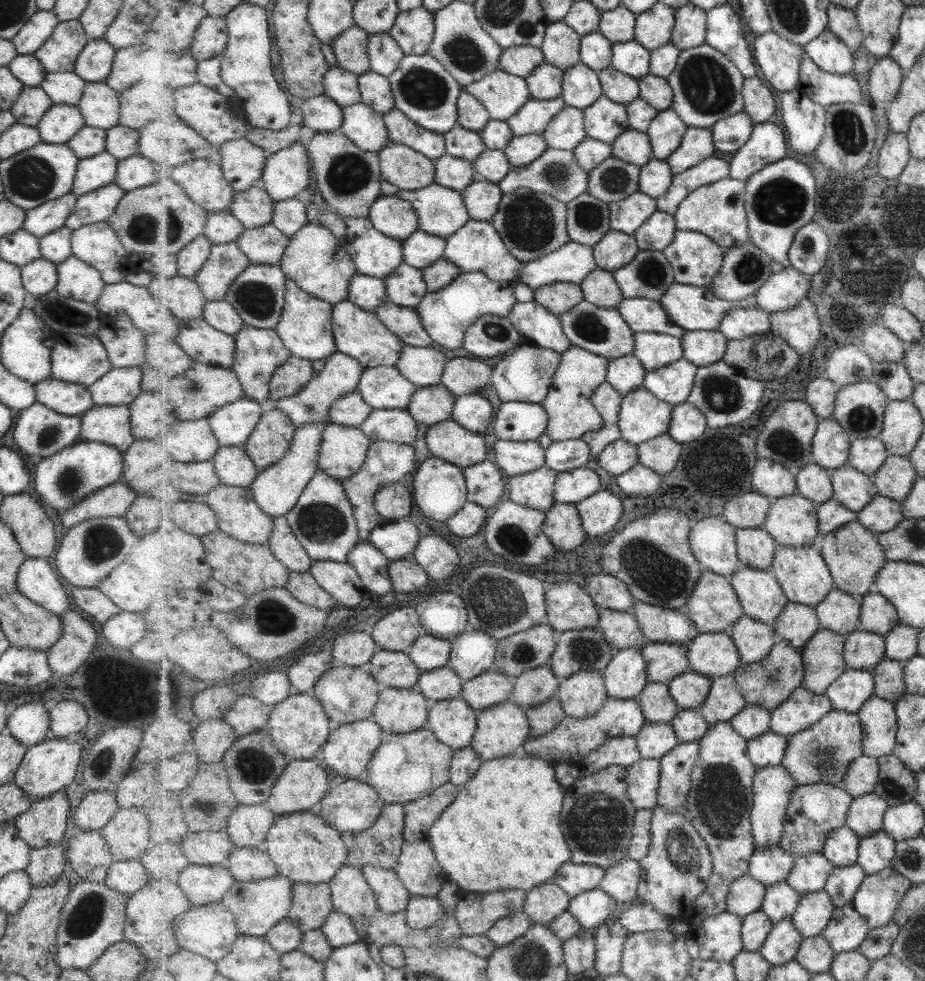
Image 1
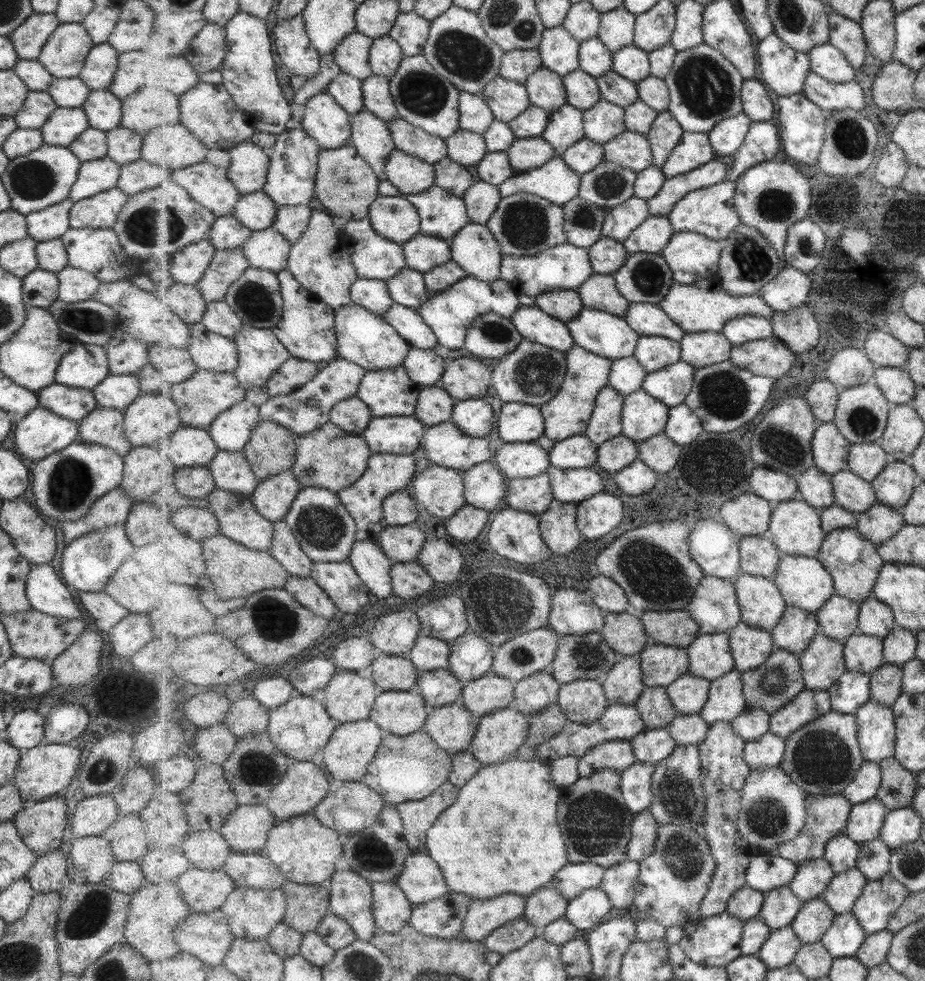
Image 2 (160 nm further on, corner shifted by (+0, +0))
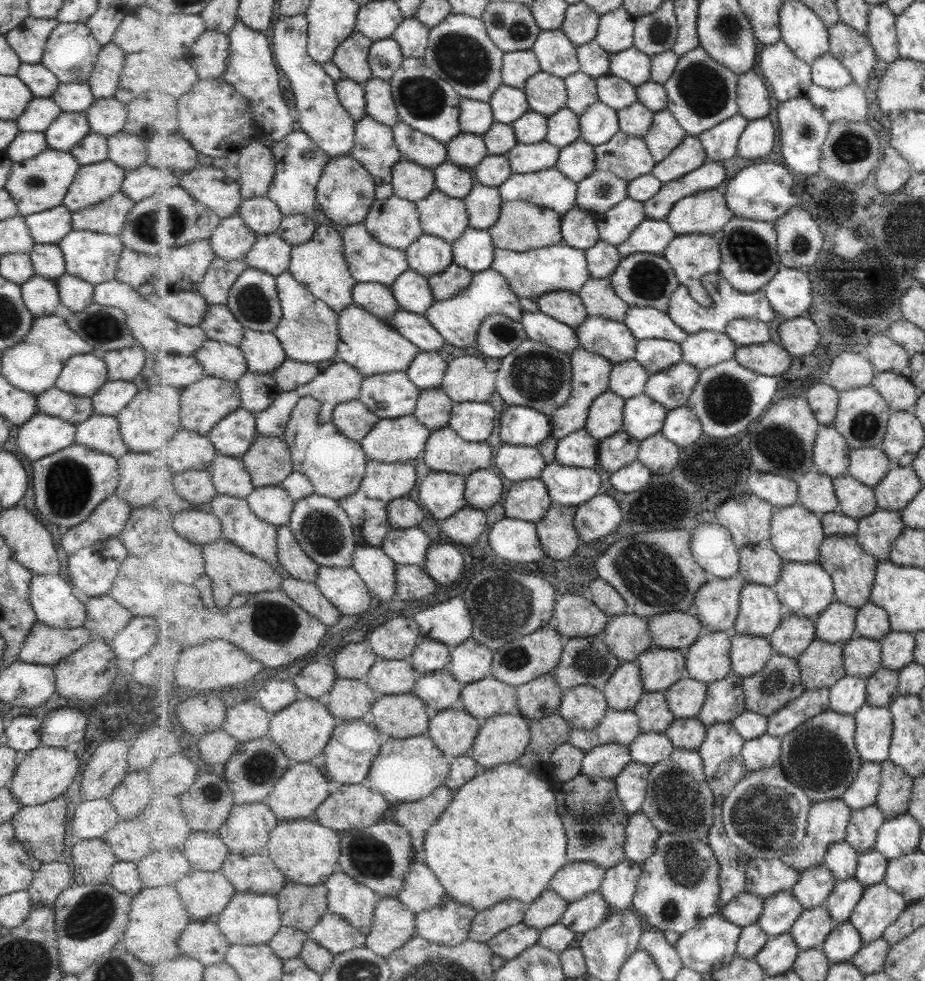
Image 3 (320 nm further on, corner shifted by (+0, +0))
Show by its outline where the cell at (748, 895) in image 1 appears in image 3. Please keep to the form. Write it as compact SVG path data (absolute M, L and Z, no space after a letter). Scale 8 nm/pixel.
M745 891L721 908L721 915L742 927L755 924L764 914L766 899Z

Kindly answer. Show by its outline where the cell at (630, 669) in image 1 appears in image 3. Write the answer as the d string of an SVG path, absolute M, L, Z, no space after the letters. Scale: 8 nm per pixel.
M625 661L613 673L604 690L610 709L634 710L645 694L643 674L636 661Z

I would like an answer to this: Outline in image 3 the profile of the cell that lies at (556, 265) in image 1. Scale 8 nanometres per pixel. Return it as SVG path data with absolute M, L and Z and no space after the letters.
M565 243L537 248L530 252L514 252L497 247L492 268L505 276L513 293L519 298L536 300L543 294L554 291L570 291L579 294L584 284L592 277L589 273L586 251L572 248Z

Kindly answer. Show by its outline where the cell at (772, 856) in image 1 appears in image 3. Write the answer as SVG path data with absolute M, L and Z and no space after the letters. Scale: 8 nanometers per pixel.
M755 858L749 863L747 875L746 890L767 899L781 891L792 890L800 882L802 872L796 868L791 868L785 861L781 861L780 858L773 858L773 860Z

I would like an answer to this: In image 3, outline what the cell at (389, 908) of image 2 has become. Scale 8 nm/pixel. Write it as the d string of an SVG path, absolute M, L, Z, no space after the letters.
M386 896L377 903L366 946L387 959L416 935L416 914L399 897Z

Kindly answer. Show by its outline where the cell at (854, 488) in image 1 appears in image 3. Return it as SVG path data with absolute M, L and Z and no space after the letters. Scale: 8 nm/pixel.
M849 474L834 478L834 484L836 486L836 495L840 500L839 511L845 513L847 516L851 516L855 519L863 518L873 514L878 508L878 500L876 497L876 491L869 485L863 484L856 477Z

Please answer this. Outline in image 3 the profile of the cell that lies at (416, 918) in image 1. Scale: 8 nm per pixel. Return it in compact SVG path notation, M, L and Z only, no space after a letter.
M451 897L433 910L416 915L416 934L437 944L457 946L469 939L479 911Z

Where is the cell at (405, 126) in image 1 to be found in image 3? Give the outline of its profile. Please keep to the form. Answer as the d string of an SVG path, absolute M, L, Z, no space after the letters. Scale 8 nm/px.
M400 121L394 127L397 146L404 159L416 162L427 168L439 167L447 160L447 147L424 132Z

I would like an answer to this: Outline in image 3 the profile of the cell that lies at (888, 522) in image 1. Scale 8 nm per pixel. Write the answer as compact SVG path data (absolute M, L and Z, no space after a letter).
M879 507L873 514L864 516L859 521L857 538L865 552L876 556L880 561L889 559L893 543L904 534L907 527L900 511L889 511Z

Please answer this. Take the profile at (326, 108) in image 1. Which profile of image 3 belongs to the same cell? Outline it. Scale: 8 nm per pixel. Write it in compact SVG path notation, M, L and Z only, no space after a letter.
M306 14L282 16L274 24L273 52L294 93L299 130L306 132L330 157L335 158L350 153L356 146L356 120L340 101L336 80L325 72L324 65L309 56L308 29Z

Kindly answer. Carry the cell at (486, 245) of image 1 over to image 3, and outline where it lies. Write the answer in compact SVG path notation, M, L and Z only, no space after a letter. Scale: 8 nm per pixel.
M470 227L452 246L454 264L467 268L474 274L492 268L497 247L489 230Z

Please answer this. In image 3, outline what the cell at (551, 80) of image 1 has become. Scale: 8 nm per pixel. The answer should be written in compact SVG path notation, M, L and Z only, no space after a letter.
M539 71L524 88L531 110L546 117L568 106L568 88L564 78Z

